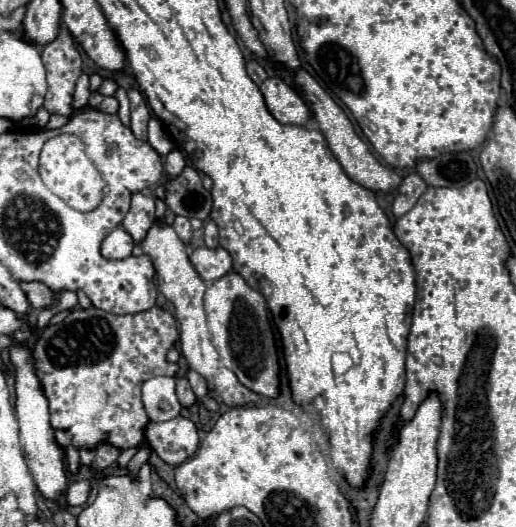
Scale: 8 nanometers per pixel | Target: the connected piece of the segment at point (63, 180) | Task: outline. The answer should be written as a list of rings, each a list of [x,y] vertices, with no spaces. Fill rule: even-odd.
[[[59,134],[45,142],[39,158],[39,174],[45,182],[45,186],[57,194],[61,200],[65,200],[71,208],[89,212],[97,208],[97,204],[103,198],[105,182],[101,180],[101,174],[93,166],[93,162],[83,154],[83,144],[77,136],[71,134]]]

